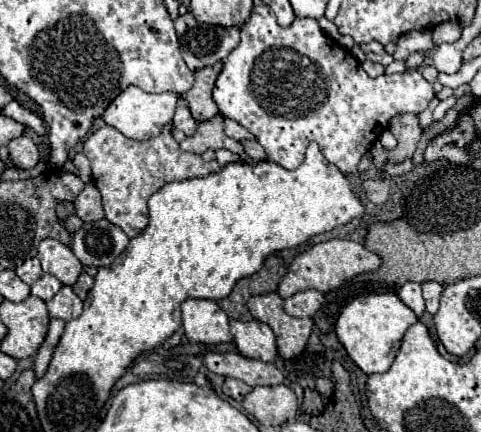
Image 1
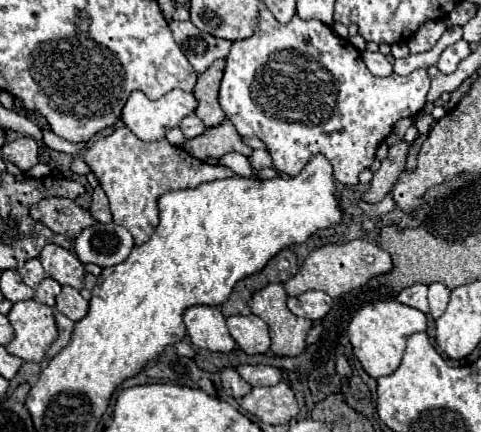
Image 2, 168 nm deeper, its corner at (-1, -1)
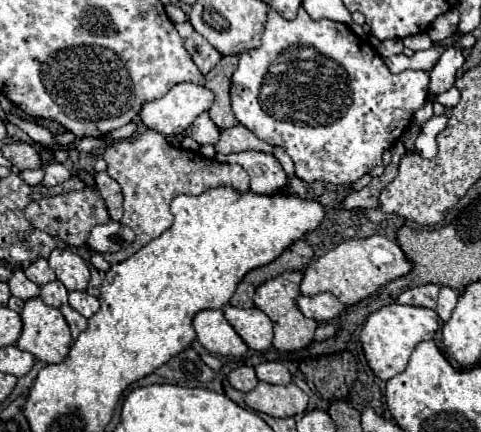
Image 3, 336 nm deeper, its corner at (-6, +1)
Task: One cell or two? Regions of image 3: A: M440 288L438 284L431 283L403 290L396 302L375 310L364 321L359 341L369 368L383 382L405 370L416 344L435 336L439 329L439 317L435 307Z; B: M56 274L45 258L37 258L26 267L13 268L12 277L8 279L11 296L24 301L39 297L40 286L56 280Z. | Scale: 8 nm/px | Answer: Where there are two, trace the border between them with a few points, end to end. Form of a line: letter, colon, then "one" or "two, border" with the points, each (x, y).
A: two, border (397, 301), (403, 304), (421, 305), (434, 309)
B: two, border (23, 268), (22, 271), (39, 287)

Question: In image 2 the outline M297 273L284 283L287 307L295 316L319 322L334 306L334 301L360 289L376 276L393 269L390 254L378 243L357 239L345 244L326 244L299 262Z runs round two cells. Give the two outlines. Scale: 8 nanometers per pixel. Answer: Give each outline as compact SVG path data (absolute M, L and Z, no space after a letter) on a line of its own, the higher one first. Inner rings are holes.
M357 239L345 244L326 244L312 251L299 262L297 273L284 283L288 297L299 296L311 290L320 290L331 298L340 299L360 289L376 276L387 274L393 269L390 254L378 243Z
M311 290L299 296L288 297L287 307L295 316L319 322L331 311L334 301L334 298L325 292Z

